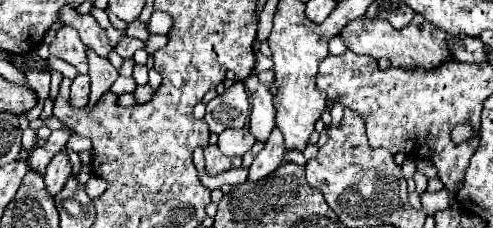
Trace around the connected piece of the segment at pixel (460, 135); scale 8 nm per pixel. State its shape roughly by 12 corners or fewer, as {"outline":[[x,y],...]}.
{"outline":[[468,124],[457,125],[451,133],[454,142],[464,142],[476,132]]}

